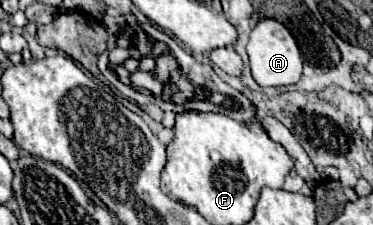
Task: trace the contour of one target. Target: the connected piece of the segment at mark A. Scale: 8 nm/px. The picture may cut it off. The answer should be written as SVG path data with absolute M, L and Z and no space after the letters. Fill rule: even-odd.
M260 19L258 21L258 25L250 33L246 51L248 51L248 57L250 57L252 79L260 87L298 83L298 79L302 75L302 55L300 55L298 43L292 37L292 33L282 23L278 23L276 19Z

